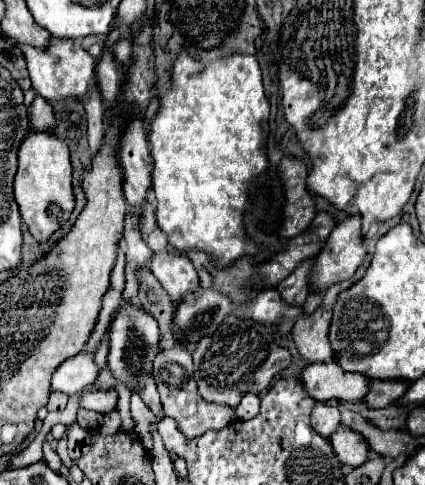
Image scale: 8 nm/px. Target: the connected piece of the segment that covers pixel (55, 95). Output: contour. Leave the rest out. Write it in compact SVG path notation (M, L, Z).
M52 40L48 50L36 50L32 46L24 46L18 44L26 56L28 62L28 72L30 72L30 80L32 80L32 88L44 96L46 100L80 100L86 96L90 84L94 82L94 68L96 68L96 60L82 50L80 40L74 42L62 42L62 40Z

